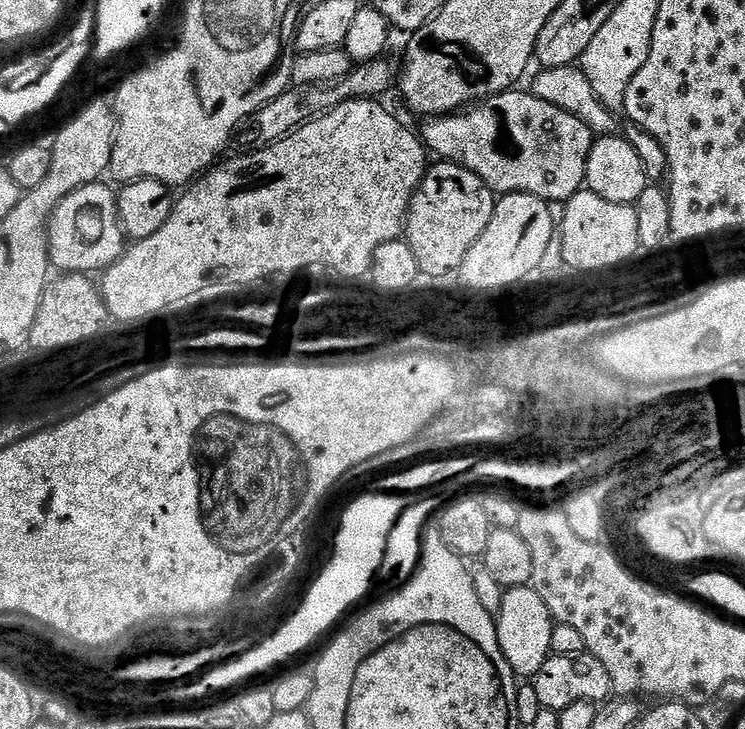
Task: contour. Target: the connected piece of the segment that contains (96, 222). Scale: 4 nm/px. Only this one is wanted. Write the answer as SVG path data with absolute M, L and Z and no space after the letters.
M104 182L87 184L74 190L52 211L52 218L48 221L48 258L51 267L57 273L83 272L96 274L111 266L126 247L124 229L120 227L118 210L116 209L116 192L108 189Z

